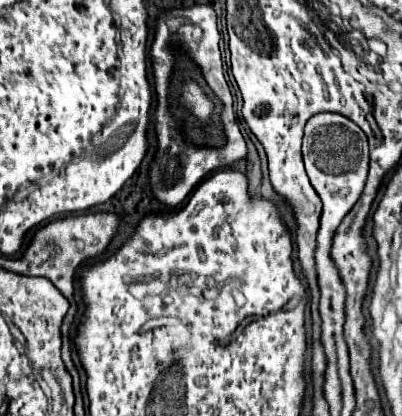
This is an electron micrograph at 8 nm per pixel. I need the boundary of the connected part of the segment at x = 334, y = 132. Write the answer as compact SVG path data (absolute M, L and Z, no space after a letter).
M319 112L311 116L305 124L305 136L303 136L303 160L305 170L311 180L311 186L319 194L323 202L321 212L321 226L317 234L317 250L315 250L315 266L317 266L317 282L321 288L319 298L319 314L331 314L337 312L335 304L339 300L339 292L343 292L343 284L339 280L337 268L333 260L329 258L331 250L331 238L343 216L353 208L357 198L363 192L367 170L369 170L369 152L367 152L367 136L365 132L351 122L349 118L335 114L335 112Z

